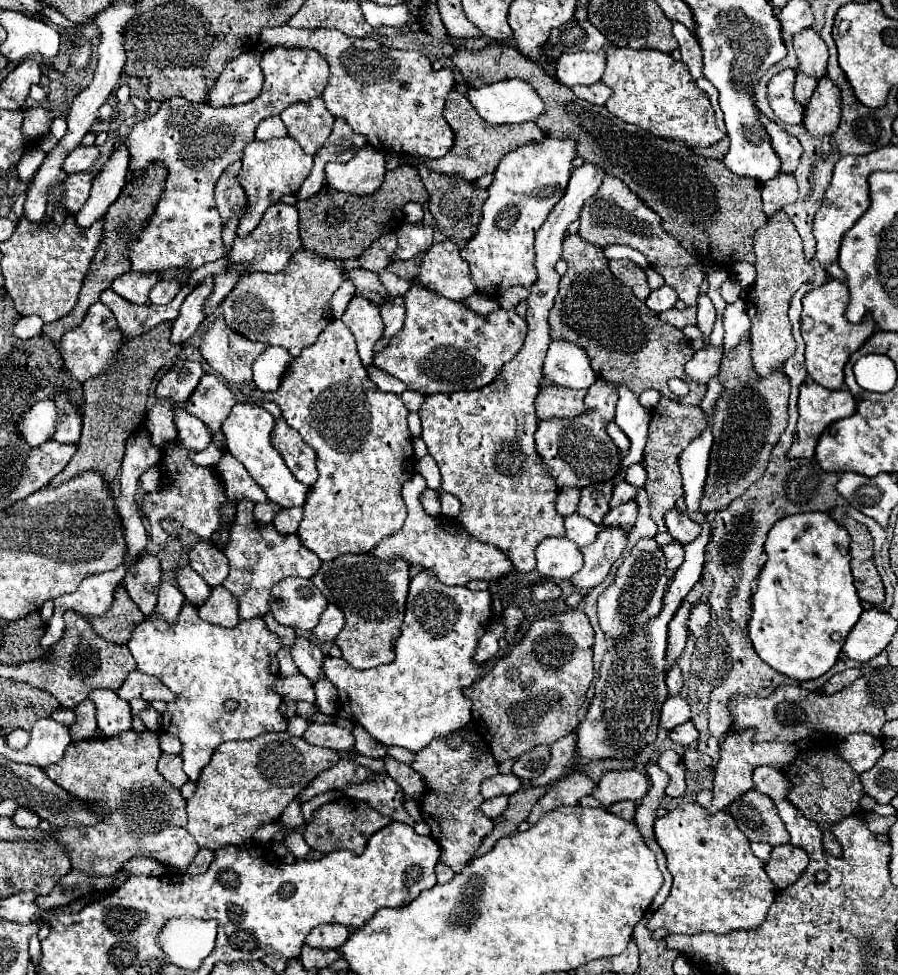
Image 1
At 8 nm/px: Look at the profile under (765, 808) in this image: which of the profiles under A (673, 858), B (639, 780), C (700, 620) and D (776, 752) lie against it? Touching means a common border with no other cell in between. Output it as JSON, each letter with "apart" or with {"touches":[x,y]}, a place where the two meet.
{"A":{"touches":[737,826]},"B":"apart","C":"apart","D":{"touches":[738,797]}}

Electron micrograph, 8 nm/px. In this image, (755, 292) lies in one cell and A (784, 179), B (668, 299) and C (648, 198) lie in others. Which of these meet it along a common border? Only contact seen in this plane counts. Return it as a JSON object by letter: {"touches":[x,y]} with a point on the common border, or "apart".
{"A":{"touches":[775,212]},"B":"apart","C":{"touches":[753,240]}}

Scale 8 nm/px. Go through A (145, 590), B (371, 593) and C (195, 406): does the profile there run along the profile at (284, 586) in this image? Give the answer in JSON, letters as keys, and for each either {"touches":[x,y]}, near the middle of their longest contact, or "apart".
{"A":"apart","B":{"touches":[319,590]},"C":"apart"}

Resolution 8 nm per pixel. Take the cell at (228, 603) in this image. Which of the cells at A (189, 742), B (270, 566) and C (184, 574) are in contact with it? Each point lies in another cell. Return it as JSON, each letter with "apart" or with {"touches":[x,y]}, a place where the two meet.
{"A":{"touches":[214,623]},"B":{"touches":[234,598]},"C":{"touches":[207,598]}}

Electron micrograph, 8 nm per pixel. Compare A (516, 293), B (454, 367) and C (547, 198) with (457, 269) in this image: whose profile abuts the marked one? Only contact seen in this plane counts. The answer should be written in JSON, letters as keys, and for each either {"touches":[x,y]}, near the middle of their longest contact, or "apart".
{"A":"apart","B":{"touches":[440,295]},"C":{"touches":[469,268]}}

